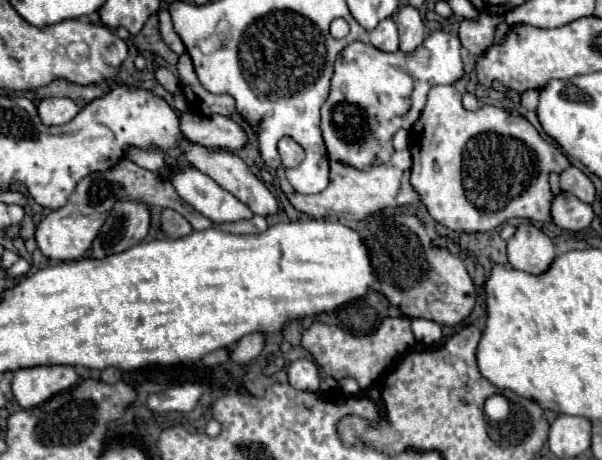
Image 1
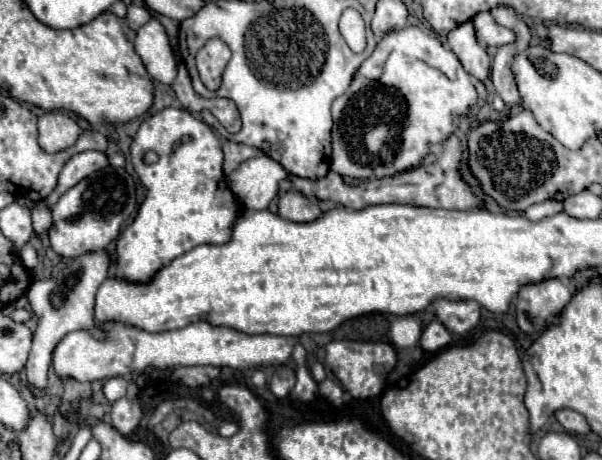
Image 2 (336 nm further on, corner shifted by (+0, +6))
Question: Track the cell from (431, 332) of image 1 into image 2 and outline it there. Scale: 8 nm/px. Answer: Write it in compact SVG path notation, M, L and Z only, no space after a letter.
M433 319L421 333L421 347L429 353L437 353L449 343L451 343L451 333L437 319Z

